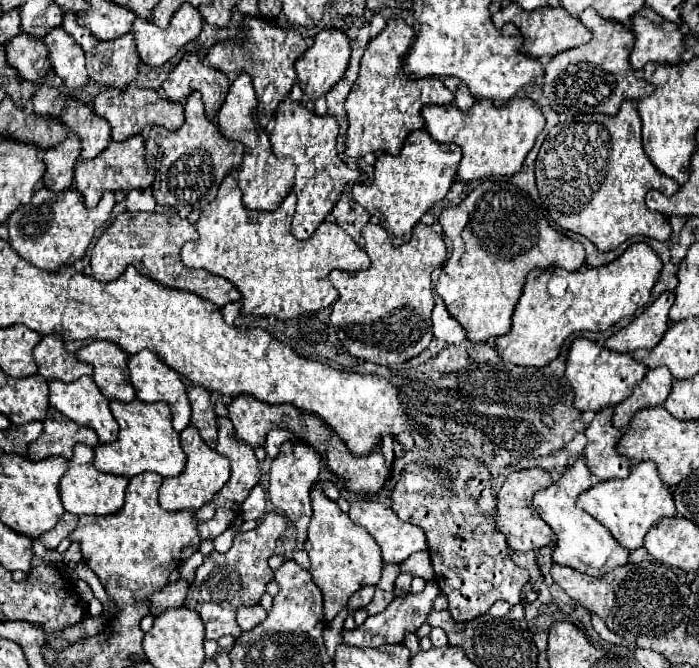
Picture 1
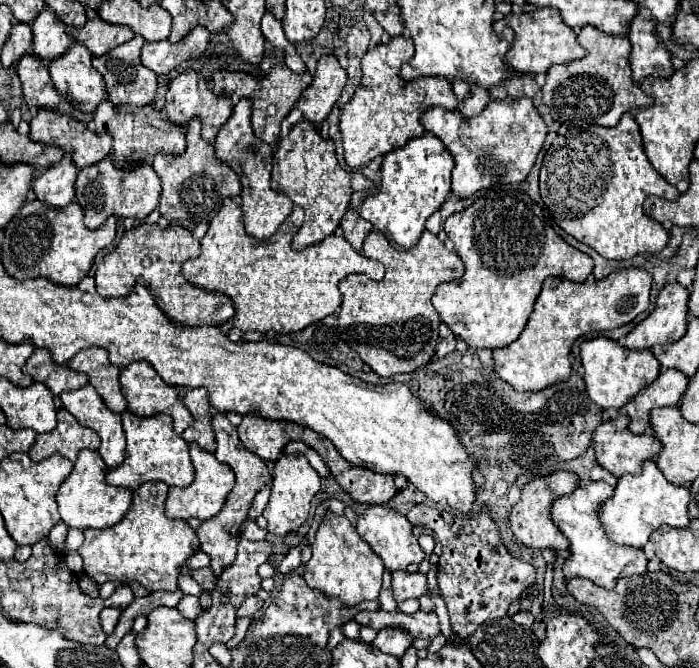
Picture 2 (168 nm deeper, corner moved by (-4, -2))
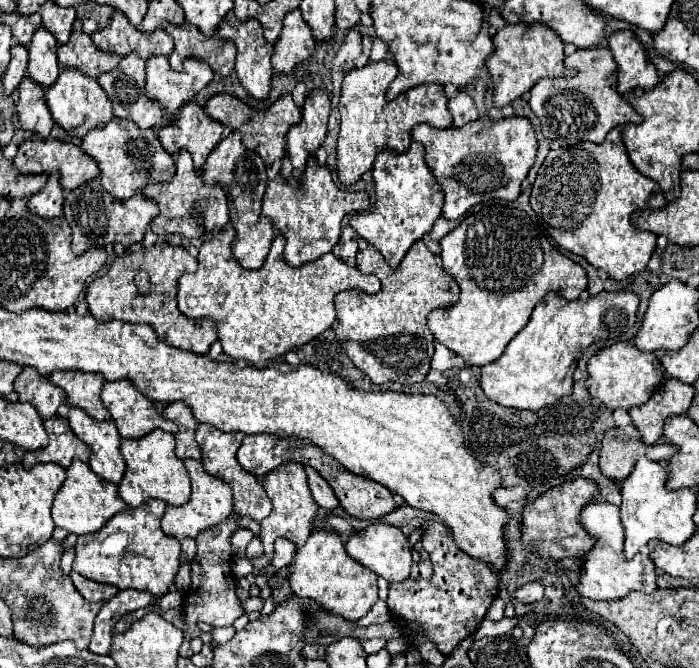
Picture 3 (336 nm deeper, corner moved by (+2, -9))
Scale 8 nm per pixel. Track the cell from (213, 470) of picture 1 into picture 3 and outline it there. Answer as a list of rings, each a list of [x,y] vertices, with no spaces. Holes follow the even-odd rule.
[[[187,460],[185,462],[187,466],[187,472],[189,472],[189,478],[191,478],[191,500],[183,506],[167,506],[165,510],[165,516],[161,518],[161,530],[167,534],[167,536],[173,536],[177,540],[183,540],[183,538],[195,538],[201,530],[207,530],[223,520],[227,520],[227,516],[233,512],[233,500],[231,500],[231,488],[207,474],[201,466],[199,460]]]

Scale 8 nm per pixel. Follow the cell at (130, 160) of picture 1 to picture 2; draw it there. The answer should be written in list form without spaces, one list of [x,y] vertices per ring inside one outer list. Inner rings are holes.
[[[107,155],[103,161],[89,165],[77,173],[77,203],[85,211],[85,225],[97,229],[105,223],[109,215],[117,217],[147,217],[159,205],[161,181],[149,163],[137,163],[129,167],[117,167],[113,155]]]

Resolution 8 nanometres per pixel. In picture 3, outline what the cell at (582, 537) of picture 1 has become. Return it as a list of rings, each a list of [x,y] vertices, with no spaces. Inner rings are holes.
[[[595,500],[593,504],[587,504],[581,510],[581,524],[585,526],[585,530],[589,530],[591,536],[597,538],[593,550],[585,554],[581,582],[577,586],[581,596],[591,600],[619,600],[633,590],[639,590],[645,594],[653,594],[657,590],[655,564],[649,555],[637,553],[629,560],[623,552],[623,526],[621,526],[617,506]]]

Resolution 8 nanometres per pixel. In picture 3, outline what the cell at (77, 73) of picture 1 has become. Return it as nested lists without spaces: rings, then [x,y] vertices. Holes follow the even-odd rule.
[[[61,68],[57,82],[45,90],[45,102],[57,126],[61,126],[65,132],[77,132],[79,128],[95,128],[113,118],[111,102],[103,88],[97,84],[97,80],[81,76],[81,72],[75,72],[75,68]]]

